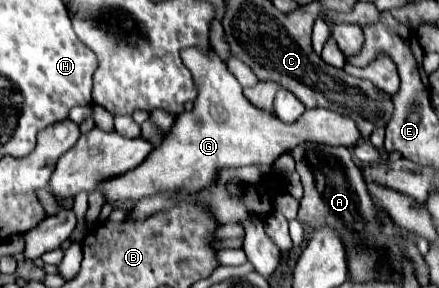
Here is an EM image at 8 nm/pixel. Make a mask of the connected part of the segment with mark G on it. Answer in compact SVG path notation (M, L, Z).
M194 47L184 49L182 61L194 75L194 83L198 87L198 97L194 101L192 111L184 111L184 113L176 115L174 125L166 133L162 145L158 149L154 149L142 165L138 165L134 171L128 171L120 177L106 179L106 181L98 183L96 191L100 191L104 195L106 203L118 203L118 201L138 203L138 201L142 201L146 197L154 197L154 195L168 195L176 201L184 201L194 193L210 189L218 179L218 173L220 173L218 169L234 169L234 167L244 167L244 165L272 165L282 153L292 151L300 143L320 143L320 145L324 143L324 145L332 145L332 147L340 147L340 145L354 147L362 139L362 137L358 137L358 129L354 127L354 121L346 119L334 111L308 109L300 115L298 121L288 125L288 123L282 123L276 115L254 107L244 97L242 85L234 79L234 75L228 71L226 63L222 63L220 57L212 49L208 53L198 51Z

